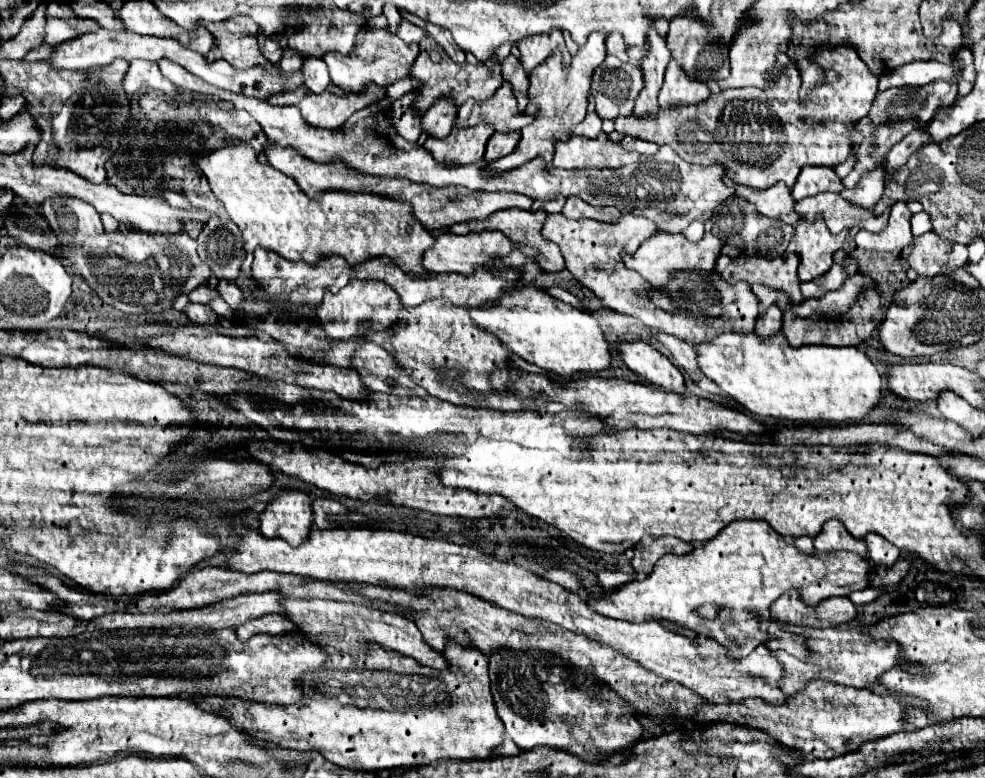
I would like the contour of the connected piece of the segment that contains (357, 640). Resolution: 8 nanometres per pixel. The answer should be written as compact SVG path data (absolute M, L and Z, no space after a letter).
M282 599L282 607L284 607L284 615L290 621L294 621L300 631L308 633L314 639L320 639L322 635L322 643L324 647L330 645L330 651L366 655L370 651L370 645L380 645L388 651L400 653L404 657L412 657L418 665L424 665L424 667L432 667L432 669L450 667L446 657L424 641L416 623L406 619L404 615L384 613L384 611L374 611L352 603L338 603L338 601L324 601L324 599Z

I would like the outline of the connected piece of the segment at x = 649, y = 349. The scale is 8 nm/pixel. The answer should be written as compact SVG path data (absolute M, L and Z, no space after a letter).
M644 341L622 343L618 351L622 353L624 363L634 373L644 377L652 387L662 387L664 391L672 391L678 395L686 393L686 383L680 369L652 345Z

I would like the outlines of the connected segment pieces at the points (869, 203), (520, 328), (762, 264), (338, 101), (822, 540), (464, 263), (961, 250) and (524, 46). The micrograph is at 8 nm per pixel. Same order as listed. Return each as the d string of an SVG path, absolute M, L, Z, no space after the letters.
M878 165L874 171L868 171L854 189L842 189L840 195L842 199L856 207L872 209L884 193L884 183L886 183L884 165Z
M532 287L508 293L502 299L504 303L500 303L500 313L472 311L472 321L498 335L498 339L502 339L502 343L524 361L534 363L566 381L580 373L598 373L610 369L610 343L594 315L588 315Z
M790 255L788 259L760 259L760 257L720 257L714 273L716 277L724 279L726 283L734 285L740 281L746 281L750 285L760 283L772 289L782 289L792 303L798 303L802 299L800 295L800 281L796 277L798 259L796 255Z
M332 85L320 95L300 87L292 93L276 95L276 105L298 105L298 109L302 111L302 117L310 125L324 127L324 129L338 129L354 111L380 101L382 95L384 95L384 89L378 89L378 87L370 87L368 91L362 91L362 93L352 93Z
M826 523L824 531L820 531L820 535L816 535L814 547L816 547L818 553L844 549L844 551L854 551L854 553L858 553L864 559L868 557L866 543L858 541L858 539L852 539L848 535L848 531L844 531L844 527L840 527L840 523Z
M482 231L482 233L468 233L468 235L452 235L452 233L440 233L436 237L434 247L430 247L424 253L424 267L430 273L462 273L462 275L472 275L476 267L488 267L496 259L502 259L508 255L516 245L502 233L498 231Z
M955 244L949 255L950 263L958 263L962 267L968 262L968 250L967 246L961 244Z
M552 31L548 35L534 35L532 39L522 39L517 47L520 49L520 55L522 55L520 57L521 64L528 75L538 65L542 65L554 53L554 49L562 51L564 63L568 64L571 60L563 34L560 31Z

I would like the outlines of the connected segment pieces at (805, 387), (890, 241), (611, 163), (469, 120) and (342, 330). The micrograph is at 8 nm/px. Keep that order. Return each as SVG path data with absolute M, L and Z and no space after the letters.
M722 333L718 337L712 339L712 343L704 343L698 347L698 365L702 369L702 373L716 381L716 385L732 395L746 411L758 415L758 417L774 417L778 421L790 421L790 423L810 423L810 421L826 421L826 423L844 423L844 421L858 421L862 417L866 417L882 399L882 377L878 373L878 369L874 367L874 363L856 347L828 347L828 345L804 345L804 347L798 347L798 349L792 349L788 345L788 341L784 339L782 333L766 339L766 341L760 341L758 335L738 335L738 333Z
M898 201L892 205L888 227L882 233L870 235L870 247L876 251L902 251L908 249L914 241L912 231L910 231L910 209L906 203Z
M600 133L596 139L584 139L574 135L568 143L558 143L552 159L554 167L562 169L584 169L584 167L624 167L636 163L640 155L636 151L626 151L620 143L612 143L606 133Z
M502 83L500 89L487 101L468 99L462 104L455 118L455 126L473 126L481 121L490 123L500 133L510 133L520 131L522 127L532 123L534 118L518 111L514 93L506 87L506 83Z
M352 279L352 283L342 287L336 295L324 297L324 303L316 309L316 317L328 339L348 339L348 335L358 335L354 331L358 331L364 321L376 323L380 327L390 327L400 315L400 311L400 299L390 287L384 287L384 283L380 281Z

